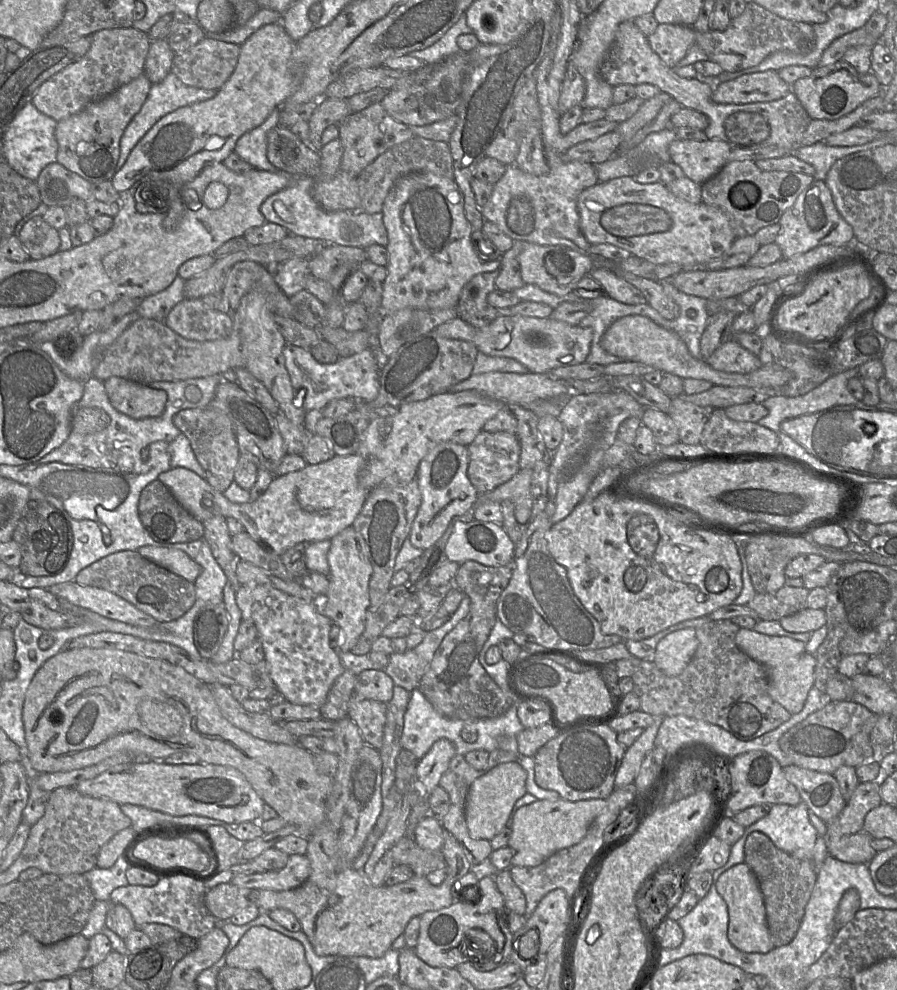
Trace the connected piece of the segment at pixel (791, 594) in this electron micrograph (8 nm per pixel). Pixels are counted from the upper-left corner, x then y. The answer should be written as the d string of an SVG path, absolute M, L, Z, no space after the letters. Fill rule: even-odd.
M784 585L775 593L756 593L747 605L758 614L759 619L779 621L785 616L807 608L809 591L805 587Z

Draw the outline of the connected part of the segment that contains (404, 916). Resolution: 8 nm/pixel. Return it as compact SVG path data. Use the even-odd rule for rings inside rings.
M347 716L335 722L333 738L339 763L326 802L325 819L308 838L306 855L310 861L310 875L307 881L288 891L241 888L231 883L221 883L207 889L205 905L219 923L229 921L249 905L255 905L262 912L286 909L299 920L301 931L306 934L318 956L380 958L391 948L395 939L404 933L412 918L449 907L456 900L468 901L468 897L459 897L463 893L457 893L454 886L470 871L471 863L462 845L445 830L439 852L445 860L447 876L439 885L431 884L425 876L414 875L408 881L393 886L374 886L360 871L353 868L339 869L338 837L349 800L350 772L358 752L367 743L358 726Z

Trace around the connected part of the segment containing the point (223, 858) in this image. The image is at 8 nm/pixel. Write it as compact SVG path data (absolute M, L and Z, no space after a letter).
M209 825L202 828L209 833L212 840L218 857L219 872L247 861L242 860L242 848L245 842L230 835L223 826Z

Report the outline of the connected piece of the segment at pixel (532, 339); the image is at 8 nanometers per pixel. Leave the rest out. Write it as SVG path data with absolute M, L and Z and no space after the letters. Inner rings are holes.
M500 313L482 328L475 328L456 316L439 325L435 331L445 338L471 342L485 355L512 358L534 374L546 374L562 366L584 363L593 339L593 330L589 327L570 325L551 318L505 316Z

